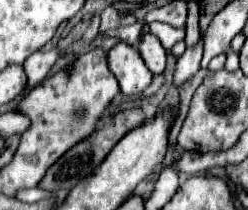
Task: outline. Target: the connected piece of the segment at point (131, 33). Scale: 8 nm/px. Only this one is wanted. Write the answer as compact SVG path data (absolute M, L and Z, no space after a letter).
M137 21L134 25L127 25L117 29L110 29L104 33L109 37L117 37L131 46L138 43L141 35L141 22Z

